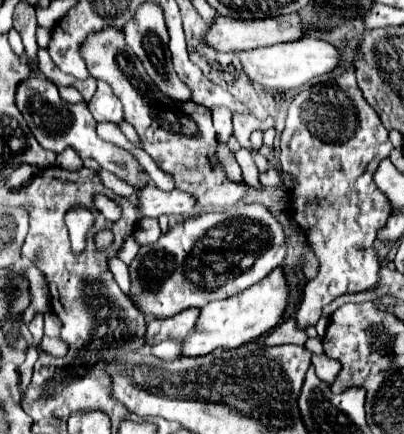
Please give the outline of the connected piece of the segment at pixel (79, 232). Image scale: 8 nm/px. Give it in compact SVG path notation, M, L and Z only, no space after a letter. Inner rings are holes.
M74 205L66 211L66 227L70 231L71 249L74 255L79 255L85 249L86 239L90 237L96 217L90 207L84 205Z

